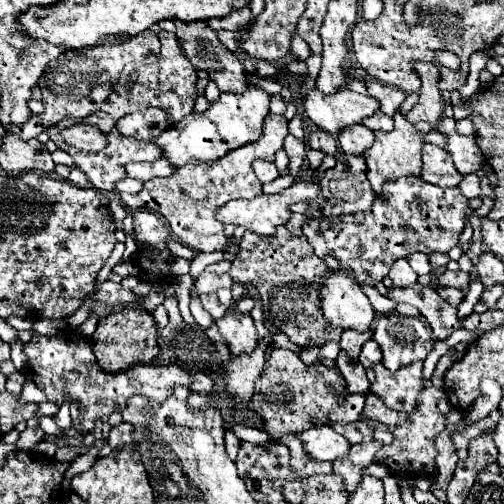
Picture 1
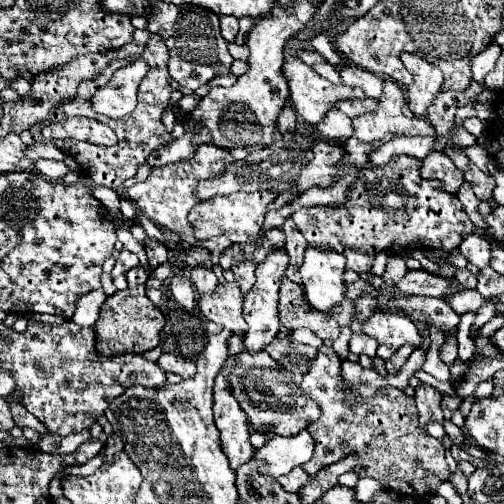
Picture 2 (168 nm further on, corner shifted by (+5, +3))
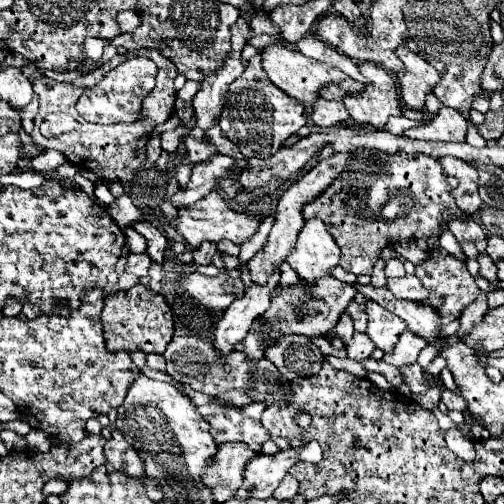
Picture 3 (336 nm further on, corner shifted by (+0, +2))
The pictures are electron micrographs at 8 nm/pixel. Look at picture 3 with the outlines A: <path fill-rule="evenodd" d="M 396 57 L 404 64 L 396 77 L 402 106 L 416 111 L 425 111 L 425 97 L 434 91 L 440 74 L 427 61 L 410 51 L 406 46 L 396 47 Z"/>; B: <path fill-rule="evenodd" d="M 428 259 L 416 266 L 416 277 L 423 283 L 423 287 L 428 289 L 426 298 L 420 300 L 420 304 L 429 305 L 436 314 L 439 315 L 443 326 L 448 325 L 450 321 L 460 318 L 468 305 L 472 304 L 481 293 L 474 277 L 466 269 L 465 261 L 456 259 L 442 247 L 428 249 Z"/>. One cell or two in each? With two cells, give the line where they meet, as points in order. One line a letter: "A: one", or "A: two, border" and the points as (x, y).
A: one
B: one

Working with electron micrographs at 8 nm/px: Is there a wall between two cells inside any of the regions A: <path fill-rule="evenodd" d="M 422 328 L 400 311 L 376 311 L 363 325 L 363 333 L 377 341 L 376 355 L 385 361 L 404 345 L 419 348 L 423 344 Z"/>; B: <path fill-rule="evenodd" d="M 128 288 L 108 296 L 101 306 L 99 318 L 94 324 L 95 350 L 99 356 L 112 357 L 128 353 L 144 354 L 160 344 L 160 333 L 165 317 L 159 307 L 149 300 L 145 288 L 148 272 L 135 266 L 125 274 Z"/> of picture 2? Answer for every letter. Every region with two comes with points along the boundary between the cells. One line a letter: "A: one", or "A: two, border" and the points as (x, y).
A: one
B: one

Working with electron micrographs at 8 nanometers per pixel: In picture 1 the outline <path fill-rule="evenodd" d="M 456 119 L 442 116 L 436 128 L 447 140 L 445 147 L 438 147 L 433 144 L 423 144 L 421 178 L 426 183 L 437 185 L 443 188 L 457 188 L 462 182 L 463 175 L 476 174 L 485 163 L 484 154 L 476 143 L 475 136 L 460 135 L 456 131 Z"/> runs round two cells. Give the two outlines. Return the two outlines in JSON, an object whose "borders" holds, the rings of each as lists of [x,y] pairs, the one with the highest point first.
{"borders":[[[[442,116],[436,128],[447,140],[444,150],[446,150],[456,166],[457,172],[461,175],[476,174],[485,163],[484,154],[476,143],[475,136],[460,135],[456,131],[456,119]]],[[[423,144],[421,178],[426,183],[443,188],[457,188],[463,175],[457,172],[452,156],[442,147]]]]}

